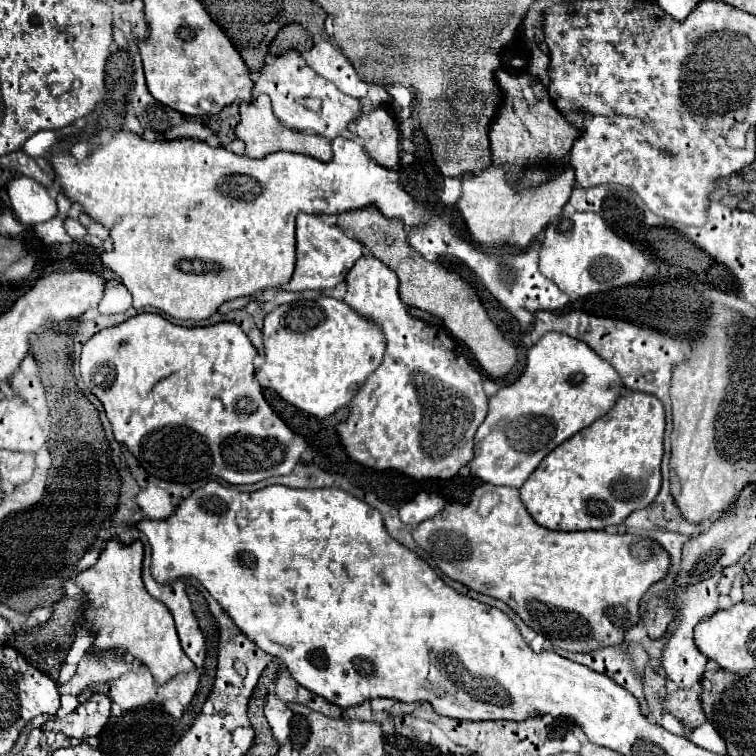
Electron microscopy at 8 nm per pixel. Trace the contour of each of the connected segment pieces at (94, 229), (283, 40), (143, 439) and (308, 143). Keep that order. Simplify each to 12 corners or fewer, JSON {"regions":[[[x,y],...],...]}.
{"regions":[[[87,214],[79,216],[79,222],[89,234],[105,240],[109,236],[99,222]],[[289,24],[279,30],[269,52],[309,50],[311,34],[303,26]],[[139,314],[81,378],[151,476],[253,484],[307,442],[233,322]],[[267,94],[241,102],[249,158],[285,152],[329,162],[331,142],[285,128]]]}

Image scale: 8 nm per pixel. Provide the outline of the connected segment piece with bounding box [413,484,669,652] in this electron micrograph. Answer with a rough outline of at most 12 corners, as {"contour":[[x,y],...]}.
{"contour":[[479,484],[413,530],[435,566],[573,652],[623,642],[651,538],[555,532]]}

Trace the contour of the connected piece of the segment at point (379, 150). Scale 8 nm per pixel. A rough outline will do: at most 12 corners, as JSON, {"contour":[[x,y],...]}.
{"contour":[[383,108],[347,130],[373,162],[399,166],[399,132]]}

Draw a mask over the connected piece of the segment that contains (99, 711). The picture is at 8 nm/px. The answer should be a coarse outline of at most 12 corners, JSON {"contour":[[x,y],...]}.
{"contour":[[93,694],[65,718],[43,728],[75,740],[97,736],[109,720],[111,700]]}

